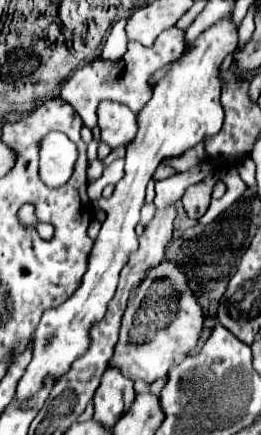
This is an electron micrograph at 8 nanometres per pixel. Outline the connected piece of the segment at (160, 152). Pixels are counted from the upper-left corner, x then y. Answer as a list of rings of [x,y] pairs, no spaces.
[[[230,18],[206,30],[206,34],[202,34],[202,38],[198,38],[198,42],[172,66],[170,74],[158,82],[152,98],[138,114],[138,134],[128,144],[124,176],[116,184],[114,194],[100,200],[100,208],[106,212],[106,218],[88,256],[88,270],[78,290],[62,306],[46,310],[38,324],[34,334],[32,360],[16,388],[16,398],[20,402],[30,400],[38,390],[42,390],[44,378],[58,382],[70,370],[72,362],[90,348],[90,328],[94,322],[104,318],[108,302],[114,298],[120,270],[126,266],[128,256],[138,250],[138,236],[134,228],[140,220],[140,208],[144,206],[146,184],[164,160],[182,156],[186,150],[202,142],[204,136],[216,134],[222,128],[224,108],[220,104],[218,68],[224,58],[234,52],[236,44],[238,30]]]

